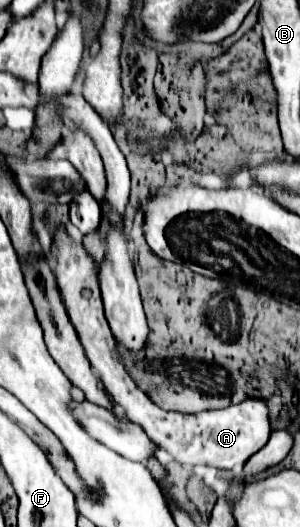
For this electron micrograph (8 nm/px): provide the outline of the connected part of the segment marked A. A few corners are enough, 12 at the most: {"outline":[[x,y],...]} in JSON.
{"outline":[[54,238],[68,316],[106,392],[182,464],[238,470],[268,408],[158,408],[130,378],[84,246]]}

